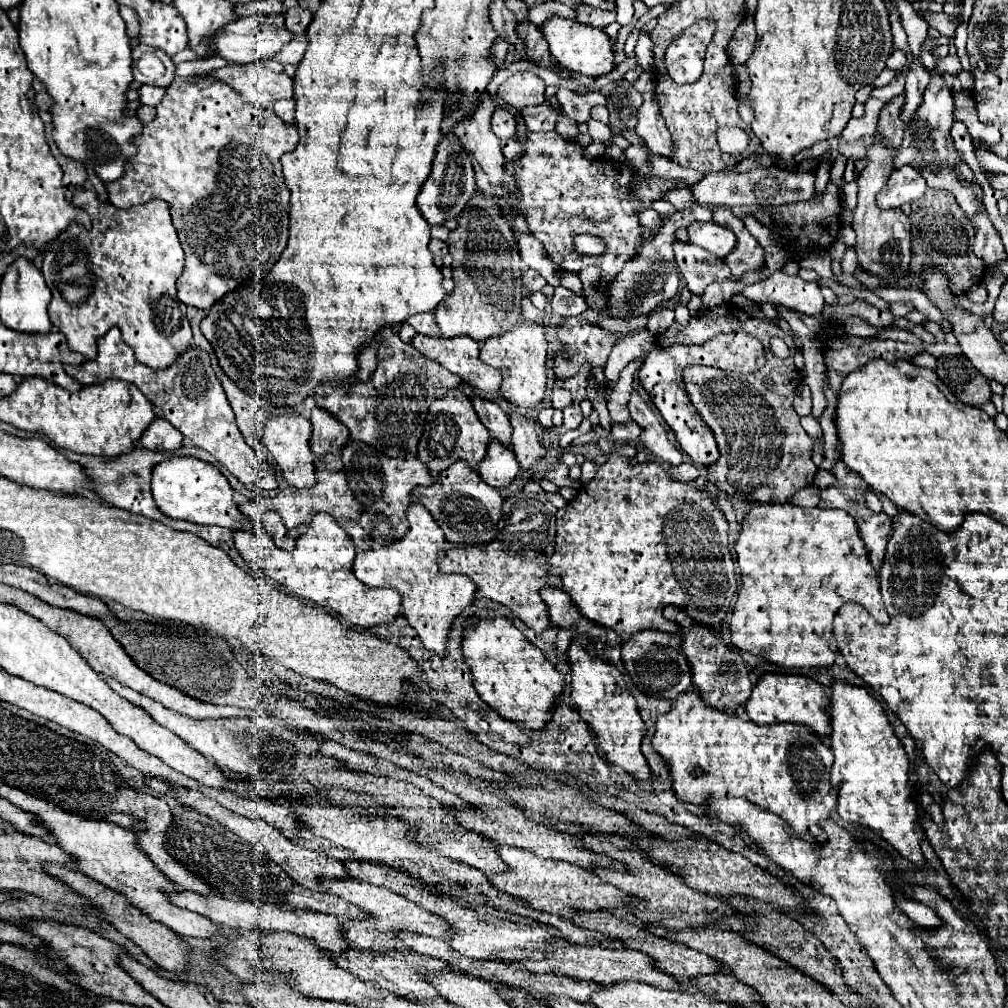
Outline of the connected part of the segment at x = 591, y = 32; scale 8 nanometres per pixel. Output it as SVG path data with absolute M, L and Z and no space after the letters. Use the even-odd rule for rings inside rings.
M553 16L549 22L543 24L543 36L549 42L549 52L551 56L567 70L575 72L575 74L585 74L585 76L605 76L615 68L615 58L611 52L611 42L609 36L595 28L595 26L587 26L575 20L565 20L565 18L557 18Z

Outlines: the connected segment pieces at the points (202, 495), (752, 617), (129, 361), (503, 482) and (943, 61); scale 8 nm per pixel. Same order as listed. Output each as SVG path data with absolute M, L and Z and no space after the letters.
M173 456L171 460L159 464L153 470L151 490L159 510L171 518L203 526L223 526L229 530L250 531L252 528L251 520L233 502L233 488L225 476L213 464L207 464L199 458Z
M757 504L747 514L743 528L741 528L741 534L739 534L739 540L735 544L737 564L741 568L741 590L739 590L739 598L737 598L737 604L733 608L733 618L731 618L731 642L735 648L749 652L753 656L761 656L769 664L777 664L777 666L785 666L785 668L831 668L835 664L835 658L837 658L837 644L835 644L835 636L833 636L833 618L837 616L839 608L845 602L861 604L879 624L889 624L889 614L883 606L877 574L875 574L875 570L867 558L867 550L863 546L863 540L859 536L859 528L857 528L855 520L843 510L813 508L811 514L807 514L807 512L809 510L803 510L803 508L793 506L793 504Z
M111 328L99 340L97 358L93 362L85 362L83 366L79 366L75 380L83 386L93 386L97 382L105 382L113 378L135 384L147 396L147 400L151 400L151 404L159 410L159 414L167 422L171 422L173 428L177 428L197 448L203 448L217 462L221 462L247 490L277 488L273 466L263 456L253 452L253 448L245 442L241 430L237 428L235 414L209 364L209 356L203 350L189 348L185 354L177 358L175 366L155 372L149 366L139 364L133 356L133 350L121 340L121 330Z
M491 440L487 454L479 466L479 476L493 488L503 488L511 484L517 476L519 464L515 462L515 454L507 450L501 442Z
M947 55L944 58L939 58L935 62L935 70L931 70L933 74L957 74L962 69L959 57L957 55Z

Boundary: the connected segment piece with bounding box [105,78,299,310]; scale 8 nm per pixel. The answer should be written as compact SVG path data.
M175 78L173 84L167 88L165 98L161 100L161 104L157 106L157 118L145 126L145 132L139 136L139 154L127 162L127 170L125 176L119 178L119 182L111 182L105 184L107 194L109 194L109 202L117 208L131 208L137 204L145 204L153 198L165 200L169 204L171 210L171 218L173 218L173 226L179 234L181 246L185 250L185 272L181 274L179 282L177 282L177 298L187 304L187 306L195 306L199 310L207 310L211 308L217 300L221 300L227 292L231 292L233 288L237 288L245 276L249 276L251 272L263 276L271 270L271 266L279 260L281 252L287 246L287 238L289 238L289 190L285 186L283 174L281 174L281 156L295 150L299 142L297 130L295 126L287 126L281 120L263 120L263 106L251 106L247 102L243 102L239 98L239 94L235 94L235 90L231 90L229 86L223 86L223 82L215 82L213 78L199 78L199 82L189 82L187 78Z

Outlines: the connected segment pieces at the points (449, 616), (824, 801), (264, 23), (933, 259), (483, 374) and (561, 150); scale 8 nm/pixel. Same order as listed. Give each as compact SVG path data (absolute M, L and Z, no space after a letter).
M417 502L407 510L409 532L403 540L391 542L379 550L357 552L353 572L369 588L393 588L403 596L403 616L417 632L423 646L439 656L447 656L447 638L451 626L461 612L475 600L475 582L463 578L463 574L443 574L437 568L437 558L445 552L447 540L439 530L431 514Z
M691 688L673 702L673 708L667 714L657 718L655 736L651 744L653 750L669 766L669 776L673 782L671 788L675 792L675 798L693 804L699 810L699 814L707 812L711 798L741 796L763 810L771 810L773 814L783 818L795 832L809 832L815 838L815 844L827 842L827 834L821 828L821 820L829 818L829 814L837 806L837 790L833 790L829 782L833 754L825 746L825 742L817 738L817 734L811 732L807 726L801 724L759 726L755 722L745 722L739 716L727 716L719 710L703 706L703 700L699 700L697 690Z
M267 14L267 16L253 16L253 18L239 18L225 26L219 34L215 34L215 52L235 64L259 64L269 58L273 58L289 40L293 34L285 28L283 14Z
M927 190L927 194L911 204L913 212L909 216L911 220L911 234L913 234L913 260L911 260L911 272L917 274L917 262L923 264L937 264L941 266L949 280L951 290L955 294L963 294L965 286L971 286L971 280L977 280L979 274L983 276L985 266L975 258L971 250L973 242L973 226L963 216L963 210L955 202L955 196L947 190Z
M417 334L411 344L429 360L439 362L451 374L461 376L467 386L491 394L499 392L501 374L479 360L479 344L475 340L467 336L445 340Z
M529 132L527 142L521 142L525 156L507 162L507 170L515 174L521 196L519 214L529 222L531 234L543 244L545 254L565 272L579 274L581 254L575 252L573 238L577 234L593 234L605 242L602 258L603 286L623 269L628 258L635 258L643 244L643 230L639 224L639 212L651 208L655 200L661 200L667 192L675 190L673 180L641 180L631 168L603 158L587 158L585 150L573 140L561 138L557 132Z

